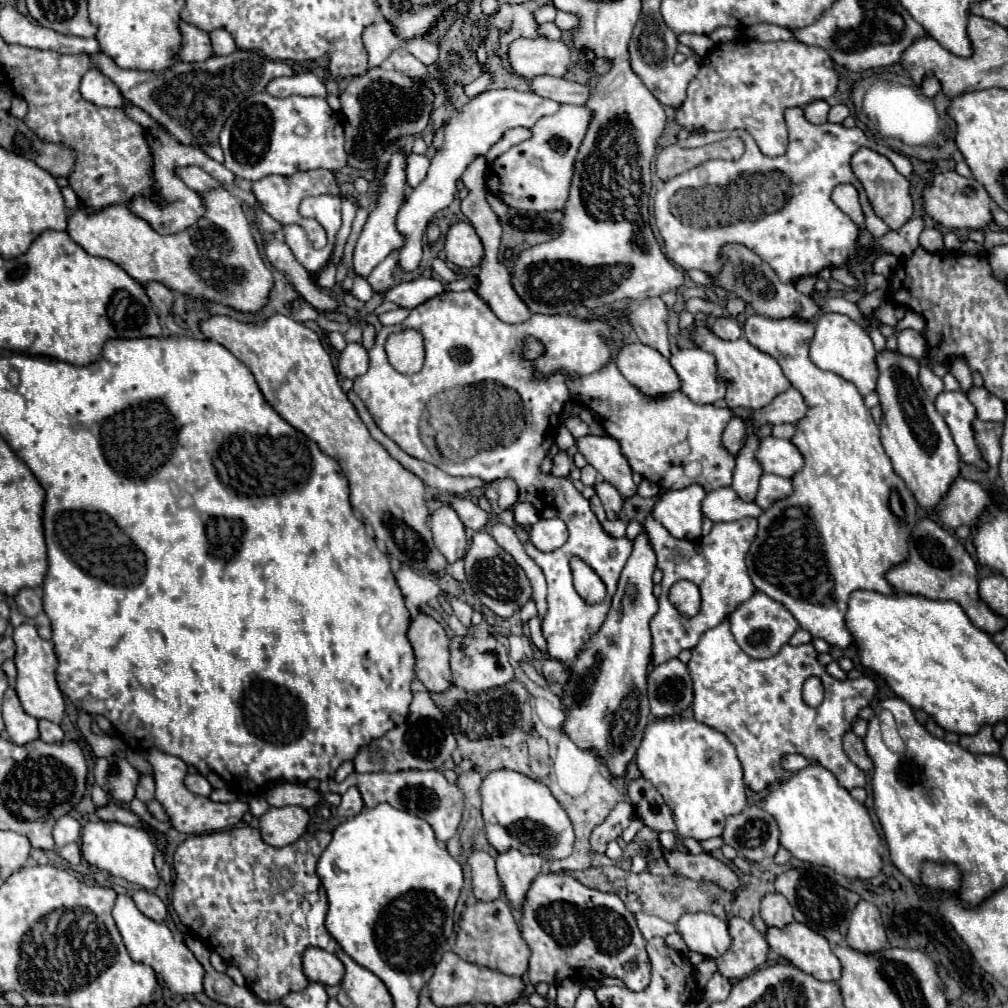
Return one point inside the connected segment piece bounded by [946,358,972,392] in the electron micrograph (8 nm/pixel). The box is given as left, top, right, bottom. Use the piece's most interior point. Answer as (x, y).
(957, 367)

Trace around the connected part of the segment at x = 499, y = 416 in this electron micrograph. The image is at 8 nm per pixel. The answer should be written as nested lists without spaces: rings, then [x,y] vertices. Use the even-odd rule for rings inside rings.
[[[448,290],[416,306],[402,324],[384,326],[378,332],[376,344],[368,356],[368,372],[358,376],[352,388],[366,404],[376,426],[406,454],[436,464],[450,476],[470,476],[487,483],[512,478],[518,484],[518,502],[532,504],[542,519],[558,517],[566,522],[570,538],[562,548],[540,552],[531,542],[524,544],[525,552],[542,568],[548,584],[548,610],[542,618],[542,636],[546,638],[548,646],[546,652],[550,658],[566,664],[572,664],[582,644],[602,626],[610,610],[610,600],[614,596],[618,576],[632,552],[632,542],[628,538],[616,540],[606,534],[590,510],[588,500],[574,488],[574,484],[568,478],[556,478],[552,474],[546,476],[538,466],[556,438],[560,426],[560,410],[570,398],[564,376],[558,374],[558,370],[576,372],[580,376],[600,370],[612,358],[612,350],[606,344],[606,338],[610,336],[614,322],[616,312],[610,312],[600,320],[578,320],[570,316],[530,316],[528,322],[508,324],[502,322],[474,290]],[[408,328],[422,334],[426,350],[422,370],[410,376],[396,372],[384,352],[386,338],[398,330]],[[524,336],[542,340],[546,346],[542,362],[546,370],[556,370],[546,372],[548,378],[542,382],[536,382],[532,372],[526,372],[526,364],[516,358],[516,346]],[[482,382],[486,390],[484,416],[478,416],[478,384]],[[432,406],[444,408],[442,412],[454,412],[458,418],[458,442],[438,442],[438,450],[428,448],[422,442],[420,420],[426,408]],[[572,558],[584,560],[606,584],[606,598],[602,604],[586,604],[584,598],[574,590],[570,572]]]

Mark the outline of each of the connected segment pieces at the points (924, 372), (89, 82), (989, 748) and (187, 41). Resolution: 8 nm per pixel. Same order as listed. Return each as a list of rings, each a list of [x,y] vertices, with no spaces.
[[[920,362],[920,382],[922,382],[922,386],[924,386],[930,400],[936,400],[936,396],[944,390],[942,378],[932,374],[932,370],[924,362]]]
[[[90,68],[86,72],[86,76],[82,78],[82,84],[80,84],[80,92],[88,102],[92,102],[96,106],[120,108],[124,104],[116,84],[108,76],[104,76],[98,68]]]
[[[984,724],[976,734],[960,736],[960,746],[972,754],[1000,754],[1000,744],[992,736],[992,726]]]
[[[180,22],[180,32],[182,32],[182,46],[176,50],[174,60],[202,62],[202,60],[212,58],[210,38],[206,32],[186,22]]]

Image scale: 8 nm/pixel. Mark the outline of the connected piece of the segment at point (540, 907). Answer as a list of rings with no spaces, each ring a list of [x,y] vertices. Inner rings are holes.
[[[538,874],[528,888],[520,920],[522,938],[532,950],[528,978],[532,984],[560,984],[562,980],[586,982],[606,976],[620,978],[628,990],[640,992],[650,982],[650,960],[646,940],[640,934],[634,914],[626,910],[616,894],[582,886],[568,874]],[[636,960],[638,970],[626,972],[624,964]]]

